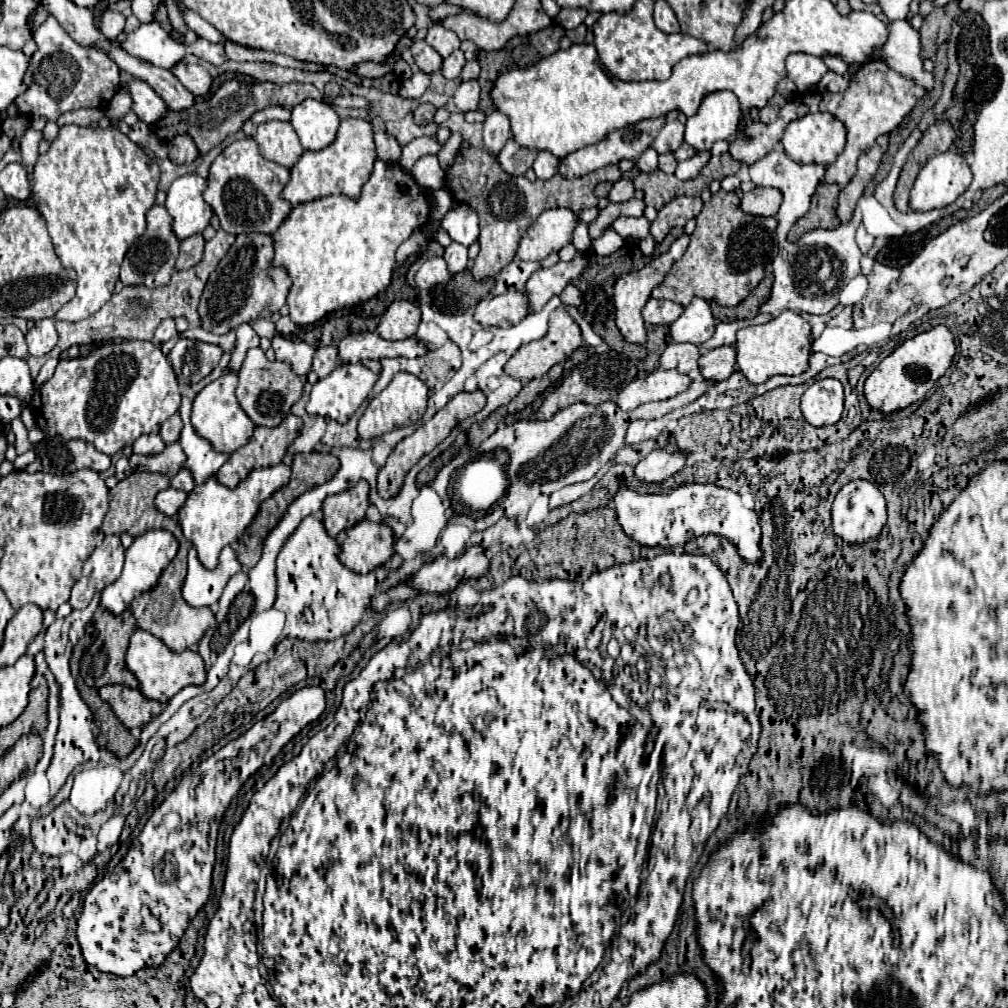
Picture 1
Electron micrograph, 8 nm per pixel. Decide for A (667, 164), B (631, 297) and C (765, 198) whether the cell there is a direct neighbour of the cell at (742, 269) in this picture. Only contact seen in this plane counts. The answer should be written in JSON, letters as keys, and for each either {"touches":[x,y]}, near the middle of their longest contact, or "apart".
{"A":"apart","B":{"touches":[672,266]},"C":{"touches":[751,213]}}

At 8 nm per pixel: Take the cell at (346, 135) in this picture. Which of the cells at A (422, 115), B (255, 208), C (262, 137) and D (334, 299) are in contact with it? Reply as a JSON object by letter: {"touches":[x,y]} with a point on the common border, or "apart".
{"A":"apart","B":{"touches":[283,189]},"C":{"touches":[298,159]},"D":{"touches":[342,194]}}

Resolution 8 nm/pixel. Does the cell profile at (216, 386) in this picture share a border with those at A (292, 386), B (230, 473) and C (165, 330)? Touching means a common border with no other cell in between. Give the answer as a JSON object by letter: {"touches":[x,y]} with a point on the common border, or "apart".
{"A":{"touches":[240,404]},"B":{"touches":[246,444]},"C":"apart"}

